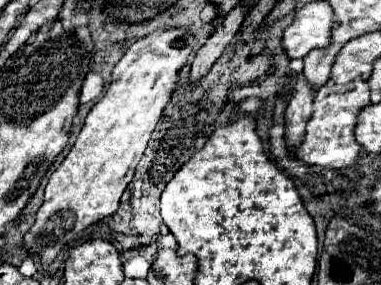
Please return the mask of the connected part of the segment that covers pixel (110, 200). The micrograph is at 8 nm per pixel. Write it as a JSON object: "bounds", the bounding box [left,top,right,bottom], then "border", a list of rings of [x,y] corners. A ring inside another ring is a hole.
{"bounds":[25,28,195,268],"border":[[[163,28],[133,42],[117,62],[107,94],[91,108],[75,146],[51,174],[37,222],[25,234],[25,248],[41,258],[41,268],[47,268],[59,250],[89,224],[117,212],[121,194],[133,180],[147,142],[171,102],[177,72],[185,66],[193,46],[195,38],[185,28]]]}

